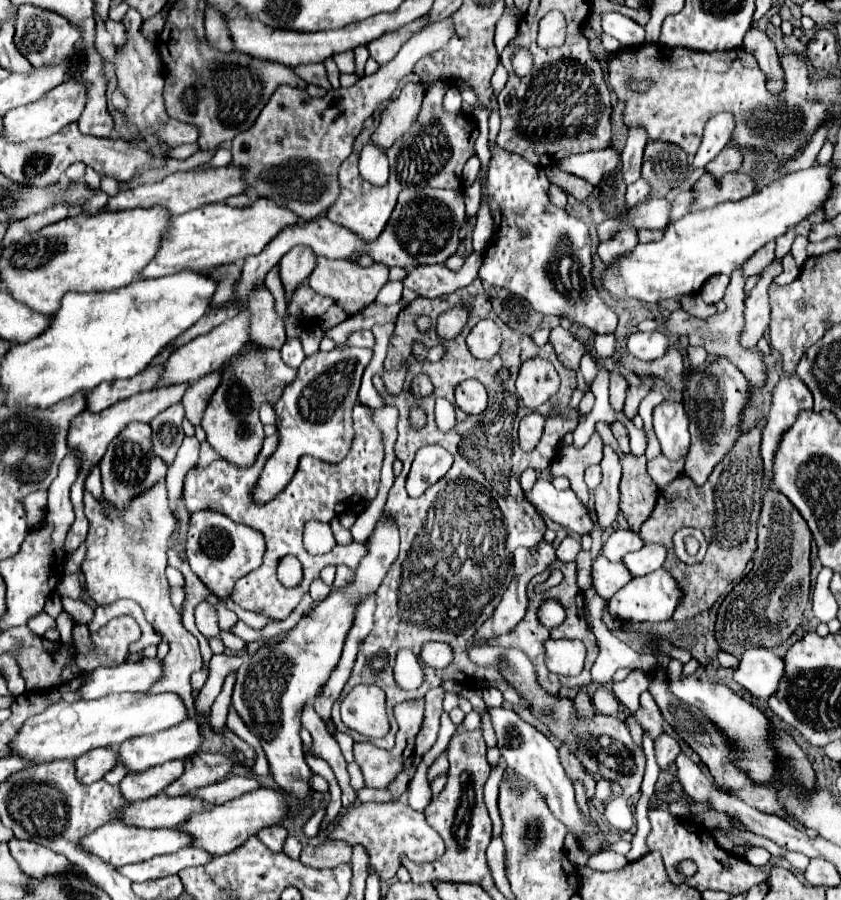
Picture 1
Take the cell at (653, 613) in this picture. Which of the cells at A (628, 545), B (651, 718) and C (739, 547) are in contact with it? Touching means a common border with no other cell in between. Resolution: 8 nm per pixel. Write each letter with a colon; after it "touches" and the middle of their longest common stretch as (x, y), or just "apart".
A: apart
B: apart
C: touches (680, 589)

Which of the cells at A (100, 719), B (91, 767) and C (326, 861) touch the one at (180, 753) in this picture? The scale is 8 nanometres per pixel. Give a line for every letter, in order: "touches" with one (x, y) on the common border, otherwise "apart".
A: touches (156, 732)
B: touches (118, 754)
C: apart

